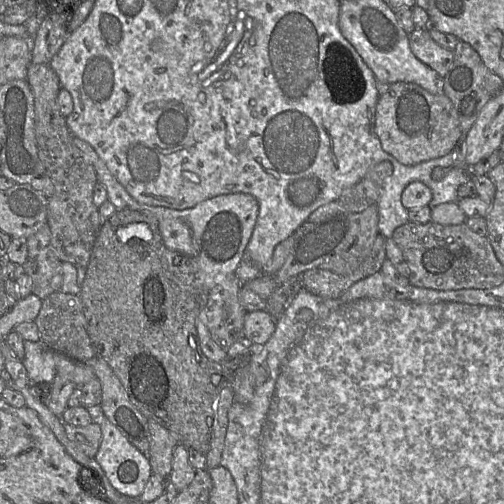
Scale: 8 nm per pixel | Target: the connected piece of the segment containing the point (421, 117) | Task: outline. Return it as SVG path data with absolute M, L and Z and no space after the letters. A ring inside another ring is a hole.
M407 82L393 83L387 92L379 96L375 131L383 150L407 166L451 153L463 135L457 113L447 96L432 94Z

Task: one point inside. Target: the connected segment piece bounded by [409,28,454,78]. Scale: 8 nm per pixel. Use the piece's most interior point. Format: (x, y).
(424, 48)

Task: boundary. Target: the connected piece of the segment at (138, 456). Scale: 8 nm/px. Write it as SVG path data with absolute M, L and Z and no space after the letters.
M101 417L102 440L99 450L94 457L101 466L105 476L111 485L127 498L139 498L147 481L149 480L152 468L148 458L106 418Z

